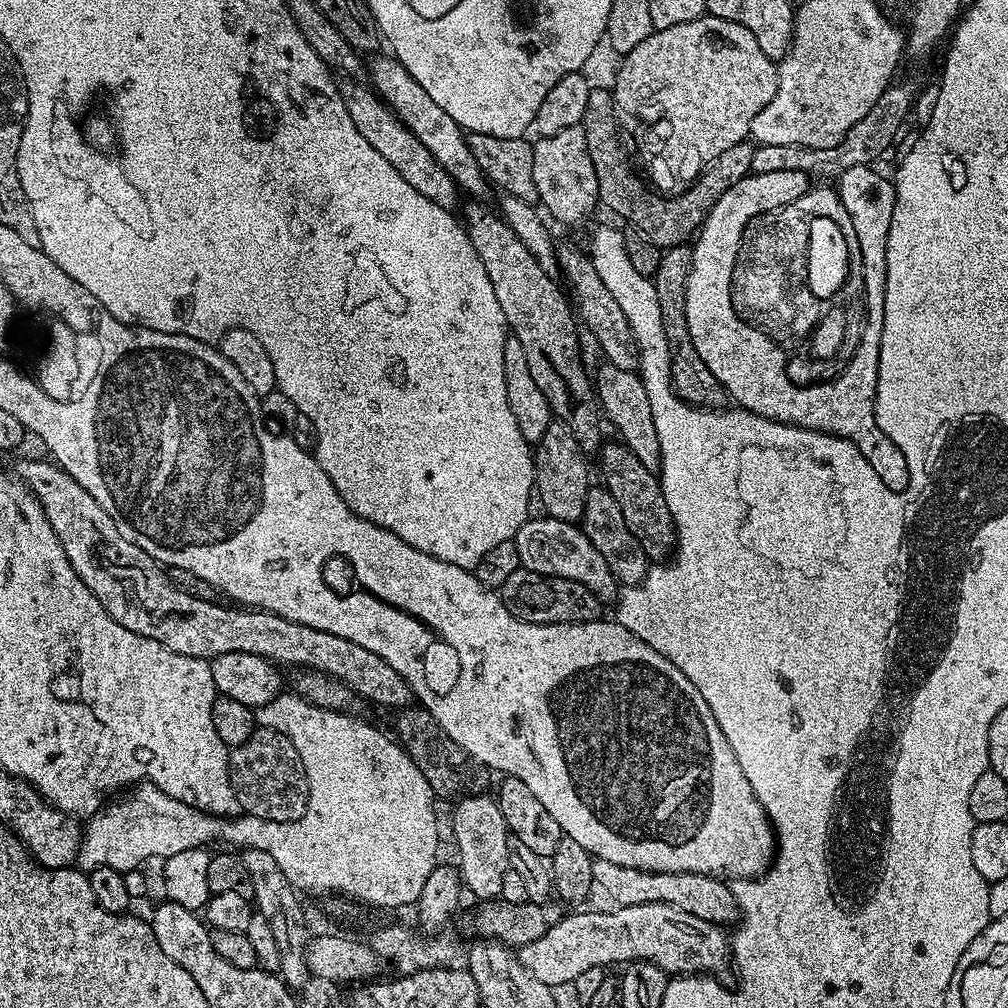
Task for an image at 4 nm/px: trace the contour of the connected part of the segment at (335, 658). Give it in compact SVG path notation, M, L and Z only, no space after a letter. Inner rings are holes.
M43 459L22 461L14 469L15 475L36 495L78 578L102 602L110 618L126 626L126 630L134 630L178 654L199 660L210 662L215 656L235 652L258 654L277 666L293 664L296 670L323 672L342 681L357 697L365 696L370 703L391 710L407 708L413 703L412 687L406 678L386 658L378 658L378 654L366 650L366 646L358 646L358 642L326 634L326 630L314 630L314 626L290 622L276 612L218 604L215 599L203 601L176 589L162 565L150 558L146 550L134 546L85 488L78 486L59 464Z

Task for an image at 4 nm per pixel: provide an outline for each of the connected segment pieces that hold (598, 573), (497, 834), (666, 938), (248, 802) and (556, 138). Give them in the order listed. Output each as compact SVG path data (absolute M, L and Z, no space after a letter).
M547 514L539 515L533 515L523 521L519 528L515 529L514 539L520 566L528 572L537 572L543 576L566 578L570 582L582 582L582 586L586 586L586 590L593 592L601 602L615 601L620 592L616 576L610 570L610 566L606 566L606 558L602 558L602 554L598 554L598 550L594 550L594 544L586 538L583 527L579 523L570 520L559 520Z
M464 794L455 801L456 809L452 812L452 836L456 839L455 863L460 869L460 882L465 889L468 888L476 895L477 901L490 900L499 897L502 890L502 878L510 869L508 863L508 838L509 830L506 818L502 818L502 810L495 799L481 794Z
M639 903L638 906L619 905L610 912L567 913L535 942L527 943L517 951L520 964L530 970L544 985L551 987L563 982L575 982L584 970L609 967L608 964L627 965L633 960L650 960L663 972L676 976L689 974L717 974L730 968L730 936L719 924L711 924L702 918L694 918L666 903Z
M257 727L250 738L229 751L228 773L241 811L261 823L288 824L306 812L309 780L298 750L288 736L269 728Z
M583 123L566 126L566 130L558 130L558 134L539 137L532 144L534 154L534 186L538 186L538 201L544 204L543 211L560 224L576 224L584 220L595 208L598 208L598 174L594 174L594 162L590 162L590 150L586 150L586 130Z

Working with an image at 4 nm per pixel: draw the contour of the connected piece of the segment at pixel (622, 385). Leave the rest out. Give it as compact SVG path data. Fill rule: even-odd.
M607 362L601 363L601 368L594 372L594 387L596 399L603 415L616 427L619 439L646 466L646 470L659 473L660 447L658 446L658 430L654 430L654 414L650 414L649 385L639 380L639 375L630 370L622 370Z

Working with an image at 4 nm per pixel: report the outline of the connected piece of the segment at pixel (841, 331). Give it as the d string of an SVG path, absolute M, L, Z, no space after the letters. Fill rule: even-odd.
M795 200L778 210L770 210L766 214L756 212L756 216L748 216L748 220L744 220L744 228L740 228L740 240L736 240L736 256L732 256L732 268L728 272L728 308L732 308L732 316L736 316L736 320L740 320L744 328L749 328L756 336L767 336L775 344L780 352L780 361L784 363L784 380L788 380L792 388L805 392L808 388L824 388L824 384L836 384L836 380L840 380L840 376L844 376L844 372L852 368L852 363L856 360L861 346L865 344L866 334L872 329L873 324L868 312L868 280L864 272L860 272L860 264L852 260L852 256L856 256L856 244L860 244L860 240L856 240L860 232L856 232L856 220L852 220L852 212L848 212L848 204L841 202L839 215L814 213L810 210L804 213L801 206L801 201ZM808 263L829 264L830 267L836 268L837 274L844 281L840 285L832 284L828 289L796 288L796 272L806 271Z

